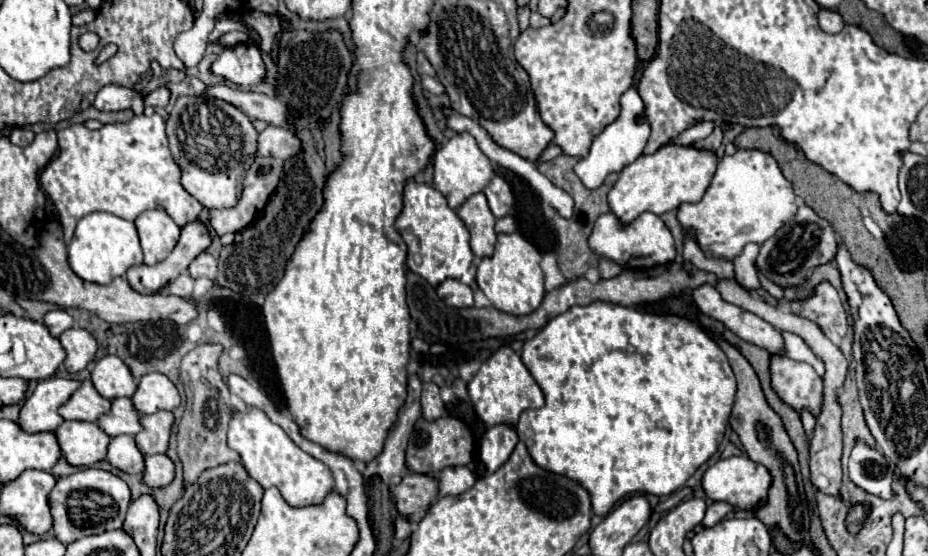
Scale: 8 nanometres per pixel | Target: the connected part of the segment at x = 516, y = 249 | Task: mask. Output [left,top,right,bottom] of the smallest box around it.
[477,234,545,316]

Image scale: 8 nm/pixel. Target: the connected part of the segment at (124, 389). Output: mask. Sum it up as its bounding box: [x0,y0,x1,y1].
[91,356,137,400]

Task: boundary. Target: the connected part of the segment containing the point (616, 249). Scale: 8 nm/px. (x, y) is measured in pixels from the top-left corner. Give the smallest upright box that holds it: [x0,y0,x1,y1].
[589,212,675,268]

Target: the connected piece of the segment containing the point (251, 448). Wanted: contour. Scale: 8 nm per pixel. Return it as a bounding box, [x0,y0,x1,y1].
[227,408,333,506]

